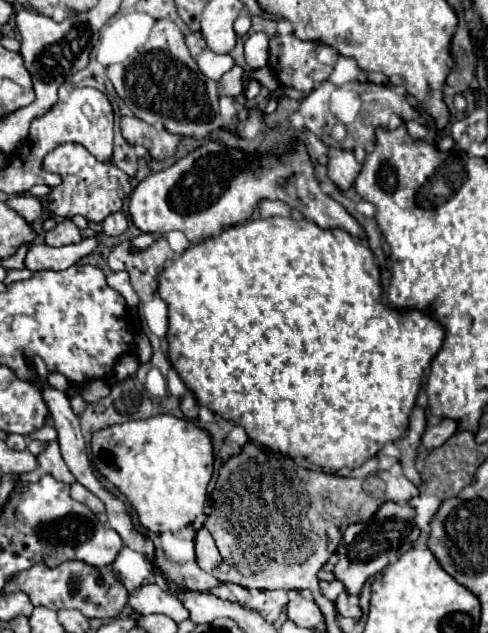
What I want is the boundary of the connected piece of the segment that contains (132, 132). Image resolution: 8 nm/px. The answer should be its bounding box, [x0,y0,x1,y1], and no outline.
[120,116,182,160]

